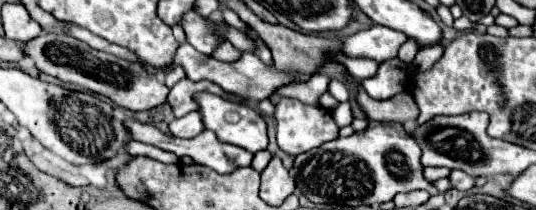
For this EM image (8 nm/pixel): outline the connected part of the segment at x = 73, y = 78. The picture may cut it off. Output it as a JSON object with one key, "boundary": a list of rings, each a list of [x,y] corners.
{"boundary":[[[45,32],[45,34],[37,36],[35,40],[23,42],[21,48],[23,48],[25,56],[33,58],[39,72],[49,74],[63,84],[77,84],[85,90],[107,96],[117,106],[123,106],[127,110],[149,110],[149,108],[155,108],[167,100],[169,88],[161,82],[161,90],[159,90],[157,76],[147,74],[137,64],[129,64],[117,56],[93,50],[85,42],[81,42],[69,34]]]}

